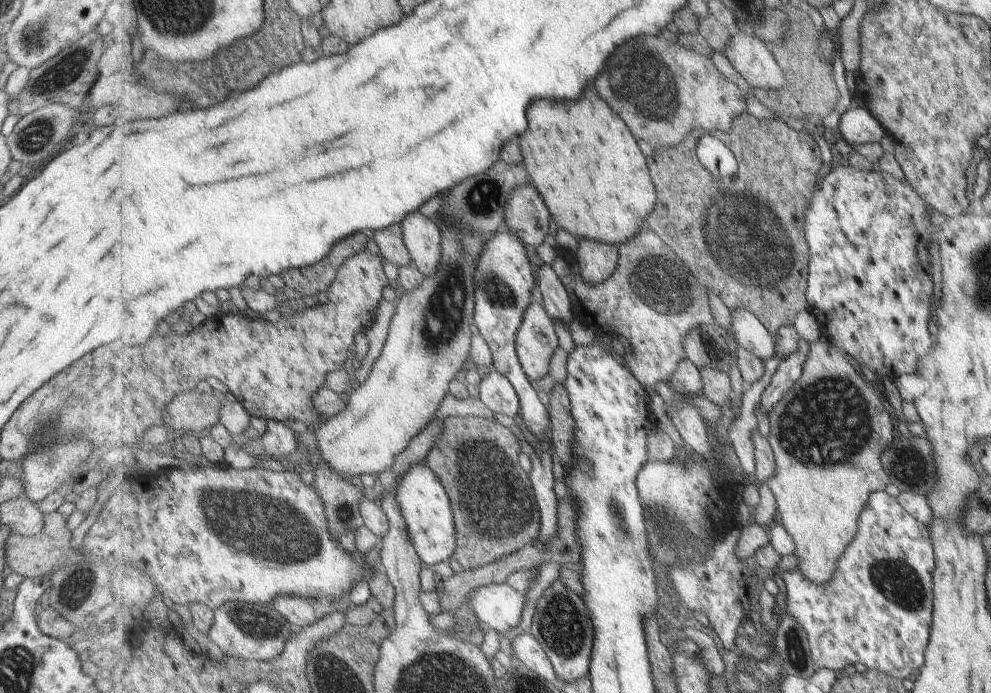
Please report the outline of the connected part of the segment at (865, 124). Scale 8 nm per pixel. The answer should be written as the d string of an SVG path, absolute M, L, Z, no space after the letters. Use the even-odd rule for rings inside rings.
M851 107L840 114L837 129L852 151L856 145L879 141L885 133L879 122L863 107Z

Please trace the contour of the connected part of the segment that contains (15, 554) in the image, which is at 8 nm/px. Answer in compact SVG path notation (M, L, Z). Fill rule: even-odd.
M58 511L43 515L42 529L32 537L9 533L4 542L4 559L9 570L23 577L36 577L57 572L66 564L72 553L69 547L70 532L65 528L66 517Z

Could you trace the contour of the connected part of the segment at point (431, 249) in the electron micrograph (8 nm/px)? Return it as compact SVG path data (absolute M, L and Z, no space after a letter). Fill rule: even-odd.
M421 212L407 214L402 222L404 228L404 243L411 253L413 264L419 267L426 277L433 276L442 259L442 232L435 220L425 216Z

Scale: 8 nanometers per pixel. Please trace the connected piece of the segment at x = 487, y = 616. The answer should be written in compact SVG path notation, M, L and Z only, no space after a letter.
M503 582L476 588L469 595L472 598L469 601L467 600L465 604L475 612L479 620L487 624L490 628L503 634L507 633L511 628L519 630L517 626L523 620L523 610L525 610L525 602L527 602L525 592L519 592L513 586L509 586L509 584Z

